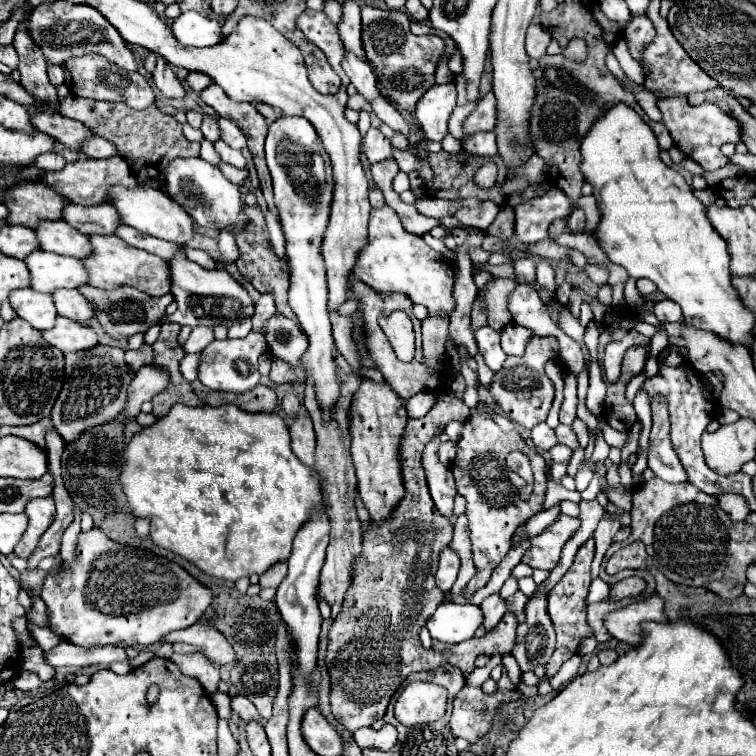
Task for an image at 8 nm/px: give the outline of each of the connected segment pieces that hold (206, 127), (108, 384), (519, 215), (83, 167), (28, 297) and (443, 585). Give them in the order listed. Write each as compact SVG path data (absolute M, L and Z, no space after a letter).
M204 114L204 122L202 122L202 134L210 140L216 142L220 138L220 130L218 130L218 116L216 114Z
M96 346L92 352L70 352L66 358L66 378L62 392L52 408L52 422L64 442L78 440L88 428L104 426L116 420L124 410L126 390L134 372L124 362L124 350L112 346Z
M558 188L548 190L544 196L516 206L516 238L522 242L536 242L548 236L552 220L572 212L574 206Z
M110 156L106 160L80 158L76 162L68 162L64 170L48 172L44 176L44 182L50 188L56 188L56 192L60 192L62 196L68 196L72 202L82 204L82 206L98 206L98 204L108 202L108 192L114 184L126 186L126 188L136 186L136 178L132 176L132 170L128 168L128 164L124 164L124 160L120 160L120 156Z
M32 288L16 290L10 296L12 308L18 312L20 318L24 318L30 326L36 330L50 330L56 322L56 308L50 294L40 294Z
M446 546L442 552L440 552L440 560L438 560L438 572L436 572L436 584L442 592L450 592L452 584L456 582L456 576L458 576L458 570L460 570L460 558L458 554Z

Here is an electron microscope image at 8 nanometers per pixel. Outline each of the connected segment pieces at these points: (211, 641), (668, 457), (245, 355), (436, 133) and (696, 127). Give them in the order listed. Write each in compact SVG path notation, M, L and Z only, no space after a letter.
M194 624L180 632L172 632L172 636L168 636L168 640L162 640L162 644L166 644L166 642L170 642L170 644L188 642L188 644L200 646L200 648L204 648L204 656L220 666L230 664L236 656L232 646L224 640L224 636L220 636L220 632L216 628L212 628L210 624Z
M654 396L652 406L652 432L648 448L648 468L668 484L688 482L688 474L670 442L670 418L664 396Z
M248 334L242 340L214 340L200 352L200 366L198 366L198 380L210 390L222 392L248 392L252 390L258 380L258 358L266 352L266 340L262 334Z
M456 84L432 86L416 106L416 118L430 140L442 142L448 134L448 120L456 108Z
M670 96L670 98L658 98L656 100L658 110L662 112L662 122L670 130L670 136L674 138L674 144L694 162L698 162L704 170L716 170L726 166L726 158L720 152L720 146L726 142L738 144L740 142L740 126L720 112L716 104L702 104L702 106L690 106L686 102L686 96Z

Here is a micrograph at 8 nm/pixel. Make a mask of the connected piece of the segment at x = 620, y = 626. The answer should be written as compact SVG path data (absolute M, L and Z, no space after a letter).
M650 596L646 600L638 600L634 604L628 604L626 608L620 608L616 612L610 612L606 616L606 628L608 632L630 646L642 644L642 622L668 622L664 614L664 600L660 596Z

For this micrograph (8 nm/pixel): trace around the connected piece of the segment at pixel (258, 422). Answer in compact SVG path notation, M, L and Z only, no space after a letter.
M174 404L172 410L168 412L168 416L160 418L154 426L144 428L140 434L134 436L132 442L128 442L126 454L124 454L124 472L120 474L120 484L124 488L124 494L128 496L128 506L130 512L136 518L150 518L152 520L152 530L150 536L154 540L154 544L172 550L174 554L190 560L196 568L200 568L204 574L214 576L214 578L222 578L222 580L230 580L236 582L238 578L250 578L252 574L264 574L272 564L276 562L286 562L290 558L290 548L292 548L292 540L296 536L296 532L302 528L302 524L312 516L312 512L316 508L320 508L322 504L322 496L320 496L320 480L318 474L304 466L292 452L290 448L290 430L286 420L276 414L276 412L244 412L240 408L236 408L236 404L224 404L224 406L184 406L184 404Z

